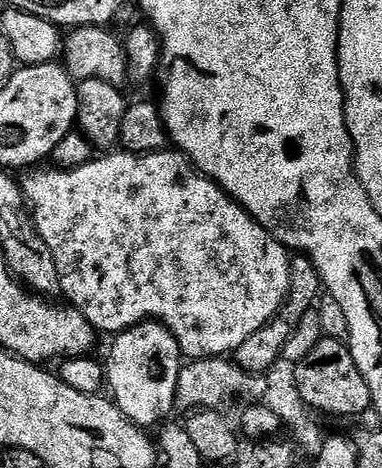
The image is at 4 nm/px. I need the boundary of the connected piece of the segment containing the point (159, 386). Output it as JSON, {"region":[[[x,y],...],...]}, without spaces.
{"region":[[[153,321],[137,323],[127,331],[119,331],[113,339],[110,356],[105,356],[104,359],[112,402],[122,410],[126,419],[130,419],[138,427],[157,428],[166,419],[165,415],[175,410],[178,378],[184,366],[180,345],[164,324]]]}

